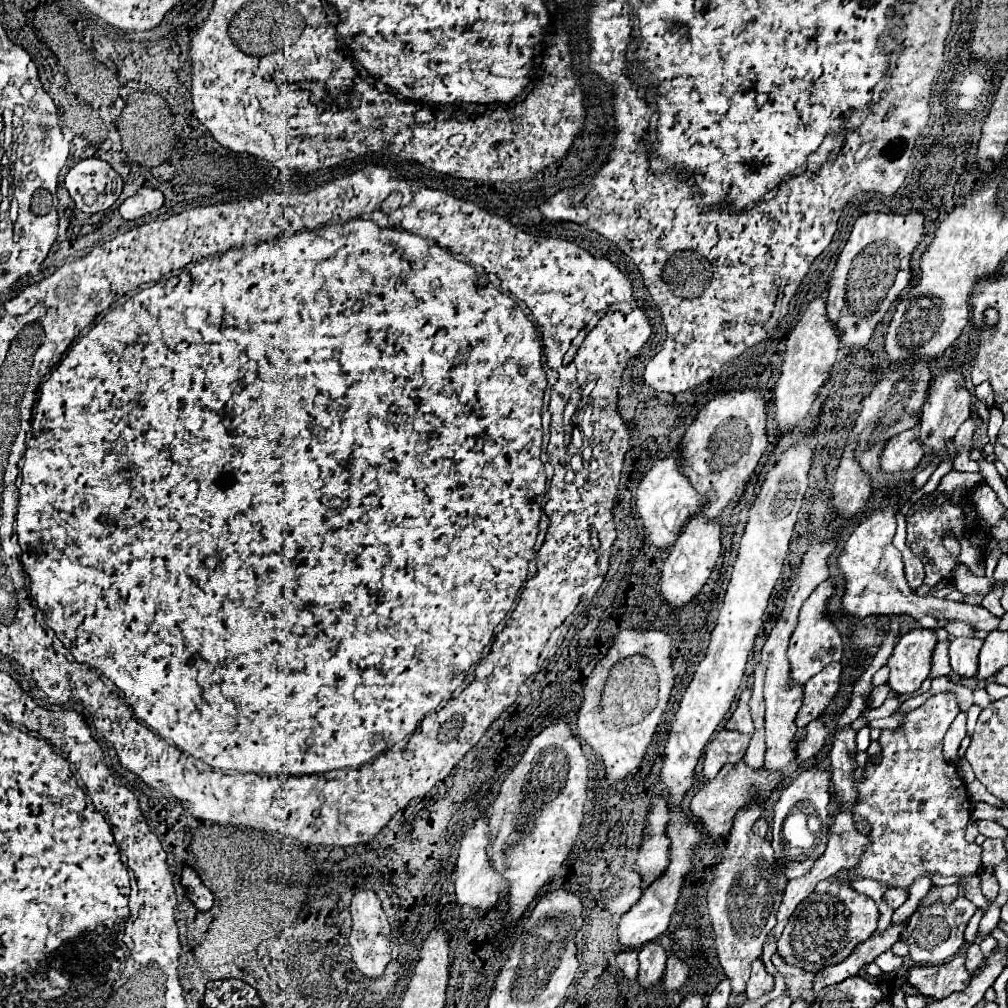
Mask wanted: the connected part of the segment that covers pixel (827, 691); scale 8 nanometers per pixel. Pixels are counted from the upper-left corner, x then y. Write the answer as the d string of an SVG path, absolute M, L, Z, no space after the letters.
M833 662L827 664L819 674L815 674L813 678L809 678L809 682L803 688L803 704L797 712L797 740L803 738L803 728L815 720L825 706L833 700L833 696L839 690L839 674L841 674L843 666L841 662Z

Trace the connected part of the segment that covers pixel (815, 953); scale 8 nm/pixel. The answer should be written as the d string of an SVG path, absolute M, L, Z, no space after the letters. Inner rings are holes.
M827 878L819 882L815 892L795 908L777 942L777 952L787 964L817 974L831 964L843 962L875 932L877 920L879 908L873 898L859 894L851 884L835 884L835 880Z

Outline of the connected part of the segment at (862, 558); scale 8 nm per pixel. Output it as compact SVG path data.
M885 500L883 506L873 512L869 518L865 518L855 532L845 542L843 550L837 556L837 568L845 576L845 594L841 598L841 610L845 616L855 618L867 618L867 616L895 616L895 614L909 614L913 618L957 618L967 622L973 628L981 628L985 632L997 630L1001 618L985 610L983 606L971 606L965 602L951 602L937 596L921 598L915 592L911 592L907 580L905 580L904 564L901 552L893 546L895 536L895 512L897 512L895 500Z

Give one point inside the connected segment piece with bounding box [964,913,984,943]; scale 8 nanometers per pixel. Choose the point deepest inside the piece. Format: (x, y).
(972, 927)

